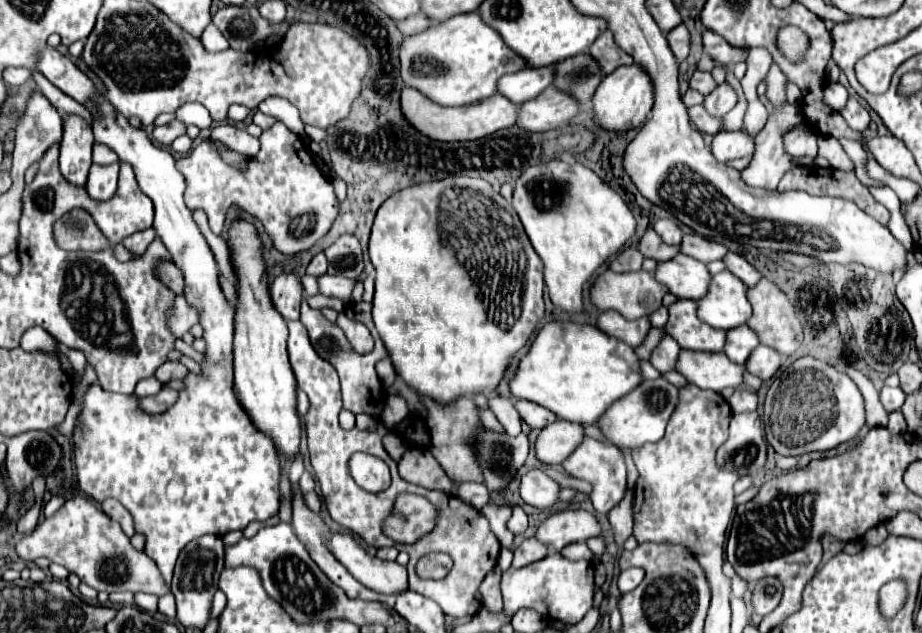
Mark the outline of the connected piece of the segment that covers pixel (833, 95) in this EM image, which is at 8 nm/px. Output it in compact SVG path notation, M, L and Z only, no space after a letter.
M828 84L824 96L826 96L826 104L832 106L834 110L842 110L848 102L848 92L842 84Z

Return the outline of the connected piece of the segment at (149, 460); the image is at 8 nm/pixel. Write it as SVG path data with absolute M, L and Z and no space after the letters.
M46 48L44 52L42 52L42 60L38 62L38 66L36 66L36 70L40 70L56 88L60 88L64 94L68 94L70 98L74 98L76 102L80 102L80 104L88 104L88 100L96 106L96 114L92 114L92 130L94 130L94 138L96 138L96 142L102 142L102 144L106 144L106 146L110 146L116 154L118 154L118 158L122 160L122 162L128 162L132 168L134 168L134 174L136 174L136 180L138 180L138 186L140 186L140 190L154 202L154 208L156 208L156 218L154 218L154 228L156 228L156 236L166 244L166 248L170 250L170 254L172 254L172 260L174 260L174 264L184 272L184 280L186 280L186 300L188 300L188 304L192 304L192 306L196 306L198 308L198 312L200 312L200 324L202 324L202 328L204 328L204 340L206 340L206 344L208 344L208 348L206 348L206 362L202 364L202 376L194 376L194 374L188 374L186 378L184 378L184 382L186 382L186 390L182 390L180 392L180 398L178 398L178 402L174 404L174 406L170 406L166 412L162 412L162 414L148 414L148 412L144 412L140 406L138 406L138 396L136 394L130 394L130 396L124 396L124 394L112 394L112 392L106 392L106 390L102 390L102 386L96 382L96 384L92 384L92 386L88 386L86 388L86 392L82 394L82 410L80 410L80 414L78 414L78 418L76 418L76 428L74 428L74 456L76 456L76 476L78 476L78 488L82 490L82 494L86 494L86 498L90 498L90 500L94 500L94 502L104 502L106 498L116 498L130 514L132 514L132 518L134 518L134 530L138 532L138 534L144 534L144 540L146 540L146 544L144 544L144 552L158 564L158 568L160 568L160 572L162 572L162 576L164 576L164 580L170 584L170 580L172 580L172 570L174 570L174 564L176 564L176 558L178 558L178 554L180 554L180 550L190 542L190 540L194 540L194 538L198 538L198 536L204 536L204 534L214 534L214 536L224 536L226 532L232 532L232 530L244 530L250 522L254 522L254 520L268 520L270 516L274 516L274 514L278 514L278 506L280 506L280 492L278 492L278 476L280 476L280 460L278 460L278 454L276 454L276 448L274 448L274 444L270 442L270 438L266 438L260 430L254 430L254 424L250 424L250 418L248 418L248 414L242 410L242 406L238 404L238 400L236 400L236 396L234 396L234 392L232 392L232 336L234 336L234 308L230 308L228 306L228 302L226 302L226 298L224 298L224 294L222 294L222 290L220 290L220 284L218 284L218 266L216 266L216 260L214 260L214 254L212 254L212 250L210 250L210 246L206 244L206 240L204 240L204 236L200 234L200 230L198 230L198 226L196 226L196 222L192 220L192 212L186 208L186 204L184 204L184 188L186 188L186 184L184 184L184 178L182 178L182 174L178 174L178 170L176 170L176 166L174 166L174 156L168 152L168 150L162 150L162 148L158 148L158 146L154 146L152 142L150 142L150 138L148 138L148 134L144 132L144 128L134 128L122 114L118 114L116 110L114 110L114 106L110 104L110 102L106 102L106 98L96 90L96 86L94 86L94 82L84 74L84 72L80 72L80 68L68 58L68 56L64 56L64 54L60 54L56 48Z

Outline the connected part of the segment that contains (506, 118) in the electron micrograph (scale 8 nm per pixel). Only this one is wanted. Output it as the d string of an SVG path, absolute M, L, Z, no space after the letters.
M402 88L400 90L400 110L402 116L410 126L414 126L420 134L438 140L438 142L460 142L460 140L478 140L482 136L494 134L496 130L514 126L514 110L518 106L512 104L508 98L502 98L502 94L494 94L490 98L484 98L476 104L460 106L460 108L446 108L430 102L426 96L422 96L414 88Z

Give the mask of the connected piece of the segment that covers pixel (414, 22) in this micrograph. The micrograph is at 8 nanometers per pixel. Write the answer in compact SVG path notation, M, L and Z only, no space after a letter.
M414 14L414 16L408 16L406 20L402 22L396 22L398 30L404 34L404 36L410 36L410 34L418 34L422 30L426 30L426 26L430 26L432 22L424 16L424 14Z

